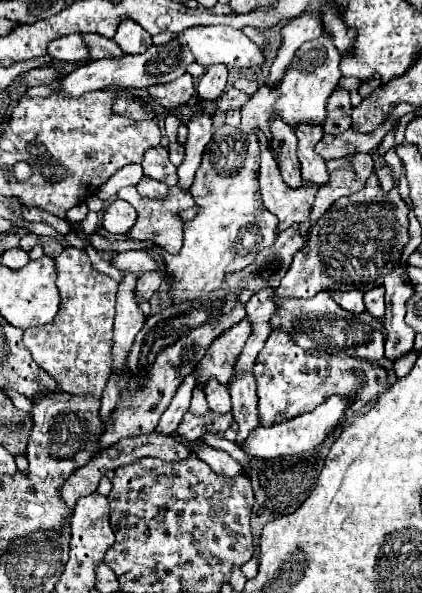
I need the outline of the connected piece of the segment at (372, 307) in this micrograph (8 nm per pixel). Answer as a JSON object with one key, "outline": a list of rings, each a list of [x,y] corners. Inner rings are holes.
{"outline":[[[378,286],[370,292],[364,294],[364,302],[366,302],[366,310],[370,316],[376,318],[384,318],[384,286]]]}

